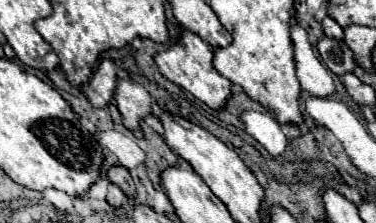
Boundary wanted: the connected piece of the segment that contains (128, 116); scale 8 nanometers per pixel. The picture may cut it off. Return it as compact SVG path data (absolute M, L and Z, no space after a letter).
M121 79L117 83L117 93L115 93L117 109L121 113L123 125L139 139L143 139L143 131L139 129L139 123L143 117L151 113L151 97L147 89L131 79Z

